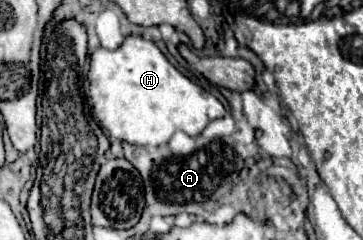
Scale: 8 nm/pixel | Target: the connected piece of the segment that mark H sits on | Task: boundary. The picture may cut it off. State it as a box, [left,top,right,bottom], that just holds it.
[88,36,226,146]

